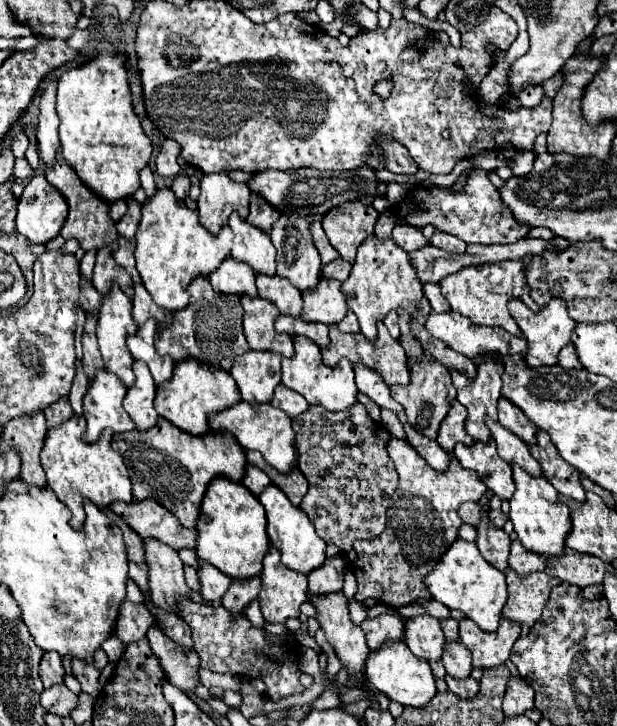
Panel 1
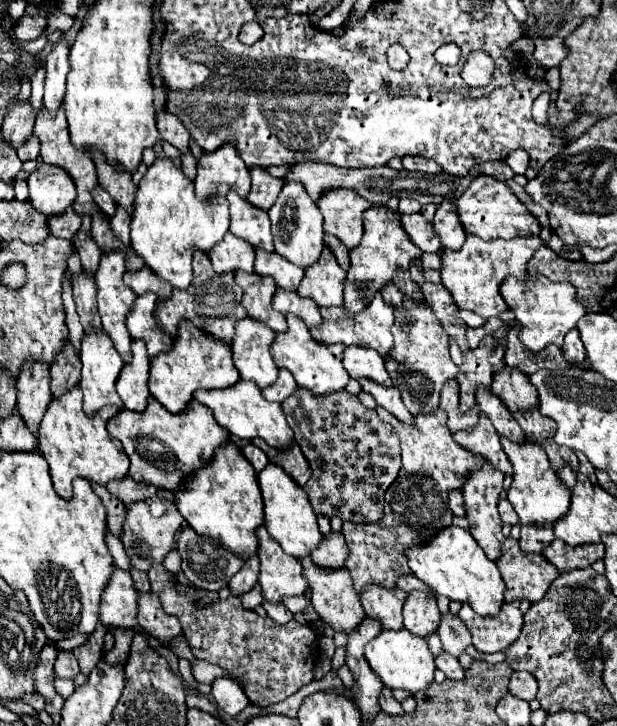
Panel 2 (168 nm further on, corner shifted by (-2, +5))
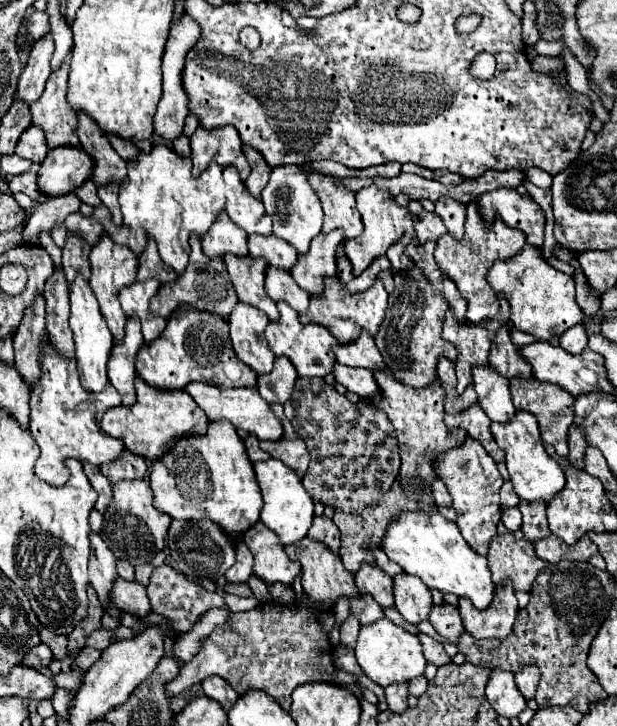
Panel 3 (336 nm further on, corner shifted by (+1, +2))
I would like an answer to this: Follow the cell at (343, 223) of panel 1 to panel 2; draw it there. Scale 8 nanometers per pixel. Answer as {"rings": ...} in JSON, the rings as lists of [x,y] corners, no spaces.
{"rings":[[[330,191],[318,203],[324,215],[324,231],[338,237],[348,249],[354,249],[362,239],[362,215],[372,207],[356,191]]]}

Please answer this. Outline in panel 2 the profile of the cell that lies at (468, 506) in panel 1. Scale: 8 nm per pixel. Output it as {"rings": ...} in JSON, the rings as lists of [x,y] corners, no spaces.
{"rings":[[[456,489],[456,491],[450,491],[450,509],[456,517],[464,517],[466,515],[466,509],[464,509],[464,497],[462,497],[462,491]]]}

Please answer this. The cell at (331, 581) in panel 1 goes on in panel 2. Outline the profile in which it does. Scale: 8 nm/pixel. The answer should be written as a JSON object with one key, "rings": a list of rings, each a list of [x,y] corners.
{"rings":[[[340,533],[324,537],[320,549],[312,553],[312,563],[322,569],[342,569],[348,557],[348,545]]]}

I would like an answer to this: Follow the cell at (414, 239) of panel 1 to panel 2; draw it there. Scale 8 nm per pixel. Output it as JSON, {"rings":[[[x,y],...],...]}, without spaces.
{"rings":[[[410,213],[400,217],[404,231],[408,233],[410,241],[420,247],[422,251],[440,251],[440,239],[436,239],[436,233],[432,231],[432,223],[428,223],[422,213]]]}

